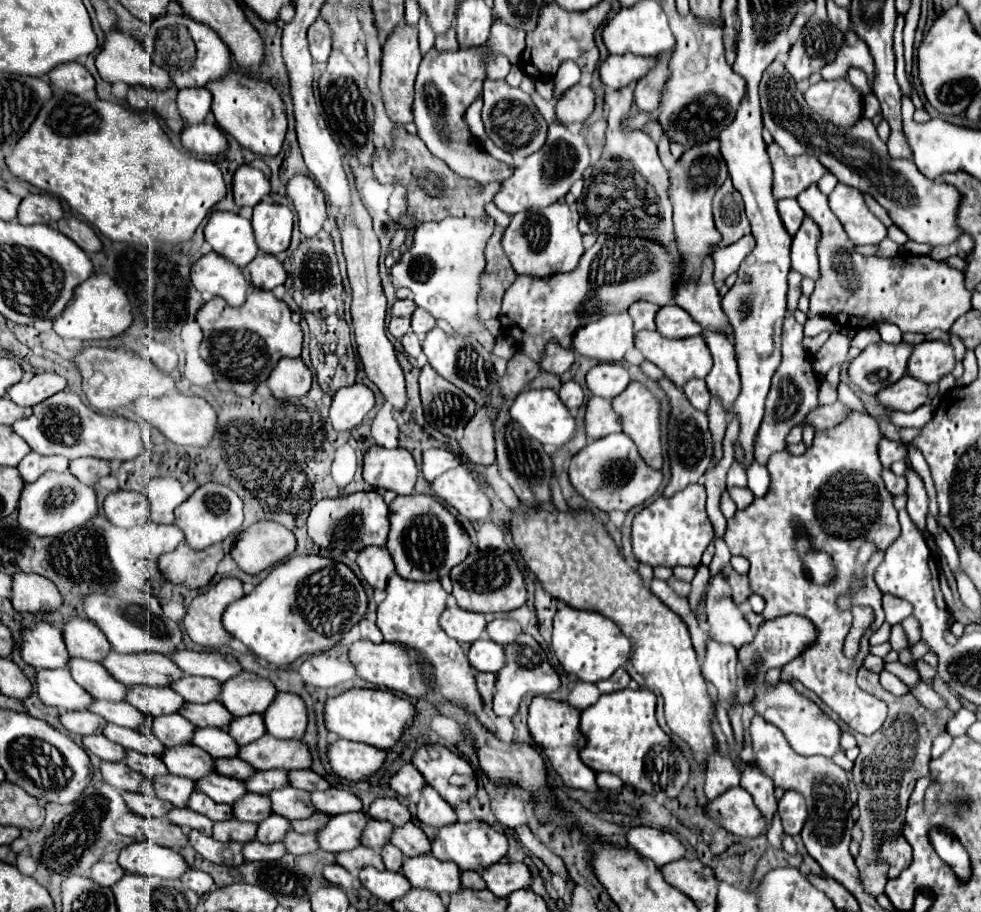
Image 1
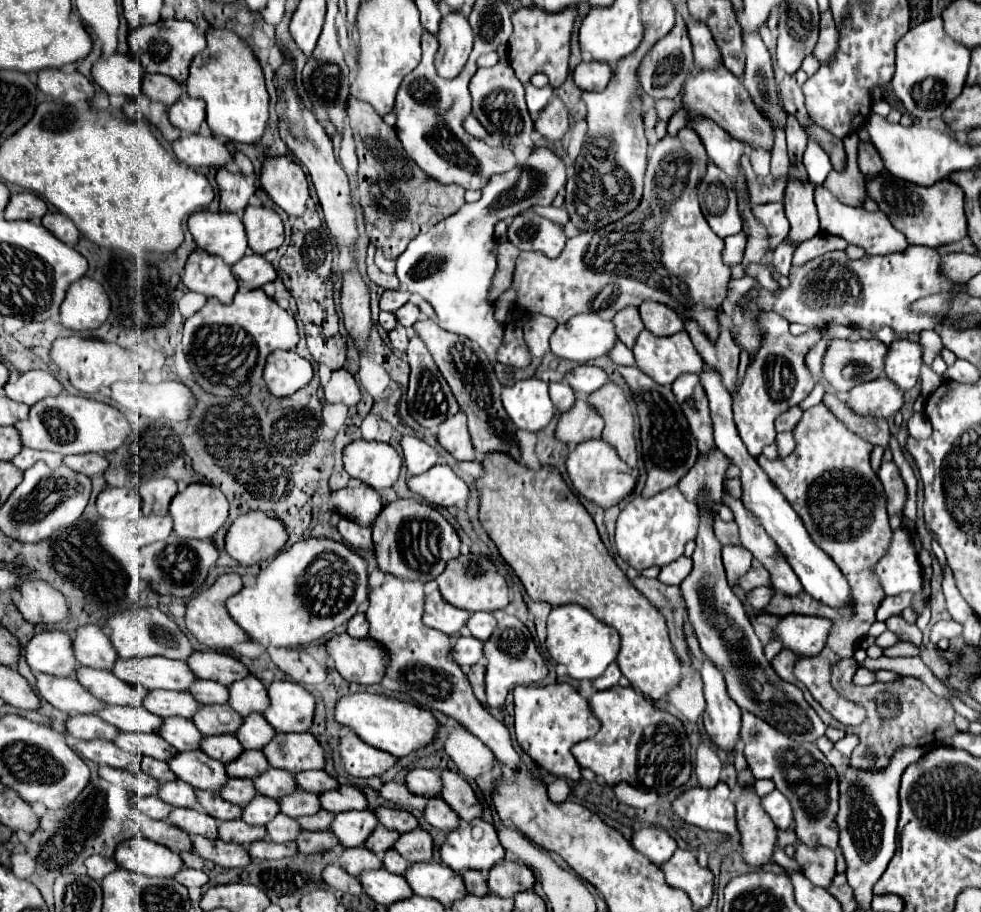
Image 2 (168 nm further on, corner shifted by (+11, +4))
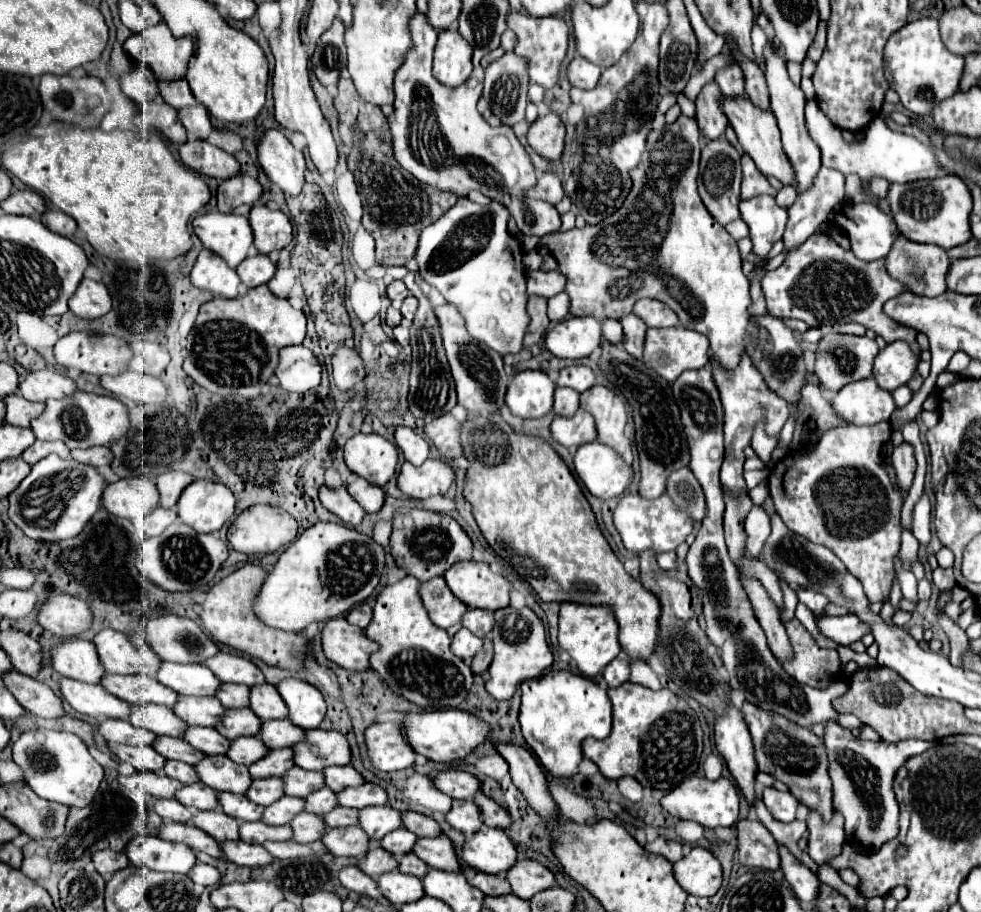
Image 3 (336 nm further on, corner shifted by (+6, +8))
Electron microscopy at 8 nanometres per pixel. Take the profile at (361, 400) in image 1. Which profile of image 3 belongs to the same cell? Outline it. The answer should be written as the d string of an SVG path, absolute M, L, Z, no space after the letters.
M340 345L332 355L332 375L342 391L354 389L366 377L364 361L354 347Z

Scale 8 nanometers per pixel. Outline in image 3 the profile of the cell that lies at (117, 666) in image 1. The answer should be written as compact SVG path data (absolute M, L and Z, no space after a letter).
M162 663L156 679L180 695L208 695L214 697L220 689L220 679L206 665L178 665Z

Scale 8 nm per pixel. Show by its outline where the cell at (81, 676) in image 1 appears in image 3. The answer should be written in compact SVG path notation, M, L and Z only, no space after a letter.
M106 675L102 679L102 687L130 705L156 703L174 707L178 701L178 693L146 675Z

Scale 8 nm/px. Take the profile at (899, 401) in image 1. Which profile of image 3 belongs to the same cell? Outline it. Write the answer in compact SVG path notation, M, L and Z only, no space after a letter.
M862 379L862 381L852 381L844 385L832 399L830 399L836 415L846 423L846 425L876 425L878 421L888 421L896 409L896 403L892 399L890 391L884 391L876 385L876 381Z

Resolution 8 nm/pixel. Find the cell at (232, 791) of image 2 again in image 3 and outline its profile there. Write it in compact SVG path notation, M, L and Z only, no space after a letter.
M270 777L270 779L254 779L252 787L248 789L246 797L258 805L272 805L284 795L284 783L280 777Z

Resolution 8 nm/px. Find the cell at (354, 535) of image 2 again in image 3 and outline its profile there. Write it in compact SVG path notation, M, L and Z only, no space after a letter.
M322 485L320 487L320 501L328 511L338 515L348 525L358 525L362 521L362 517L366 515L366 511L350 497L350 493L346 491L344 485L338 489L330 489L330 487Z

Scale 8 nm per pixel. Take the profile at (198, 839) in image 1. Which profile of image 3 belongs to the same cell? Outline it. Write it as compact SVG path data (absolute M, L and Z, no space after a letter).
M226 841L222 843L224 857L230 859L236 865L246 867L262 867L274 861L274 855L270 855L262 845L244 843L244 841Z

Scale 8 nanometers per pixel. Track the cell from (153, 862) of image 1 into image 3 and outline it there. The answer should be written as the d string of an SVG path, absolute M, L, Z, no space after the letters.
M152 835L134 837L124 853L134 865L146 865L154 871L188 873L196 865L196 855L188 845L164 841Z

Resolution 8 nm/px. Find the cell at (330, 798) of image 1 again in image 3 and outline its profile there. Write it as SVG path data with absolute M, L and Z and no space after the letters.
M364 783L360 787L348 787L348 789L340 791L338 801L344 807L364 809L364 807L370 807L370 805L386 805L388 793L376 783Z

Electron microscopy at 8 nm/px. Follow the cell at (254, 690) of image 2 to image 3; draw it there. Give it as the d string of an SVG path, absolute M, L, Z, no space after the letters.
M270 683L252 687L252 693L250 693L250 709L252 709L262 721L288 719L286 703L282 701L280 693L278 693L278 691L274 689L274 685L270 685Z

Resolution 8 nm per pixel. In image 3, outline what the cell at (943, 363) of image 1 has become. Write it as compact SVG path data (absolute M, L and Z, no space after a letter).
M894 341L874 359L872 375L882 389L894 391L896 387L906 385L912 379L916 365L918 359L910 351L910 347L904 341Z

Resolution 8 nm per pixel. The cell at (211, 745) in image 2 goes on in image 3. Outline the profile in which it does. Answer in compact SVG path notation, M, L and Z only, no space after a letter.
M240 737L236 741L232 741L228 757L234 763L242 763L242 765L252 765L254 761L262 759L266 755L268 747L262 743L260 737Z

